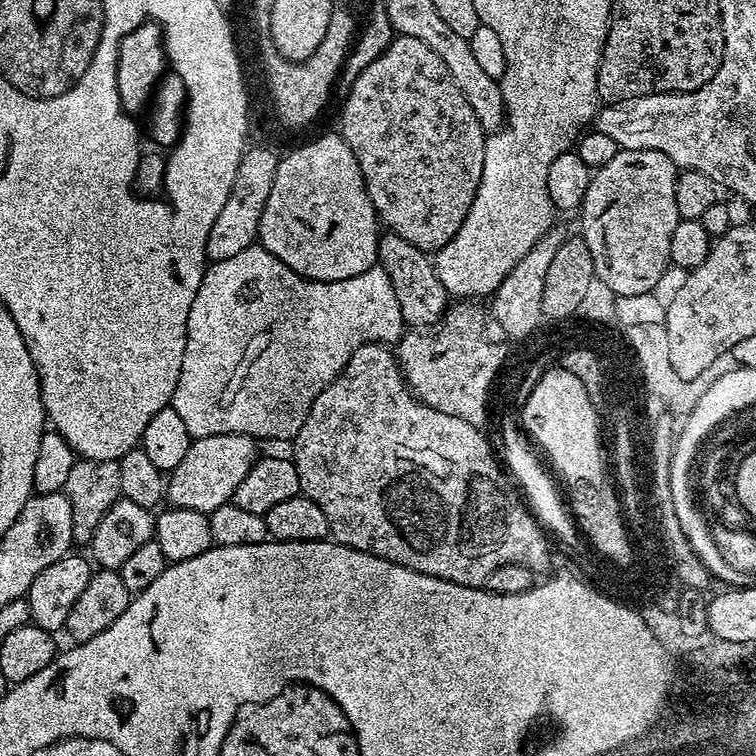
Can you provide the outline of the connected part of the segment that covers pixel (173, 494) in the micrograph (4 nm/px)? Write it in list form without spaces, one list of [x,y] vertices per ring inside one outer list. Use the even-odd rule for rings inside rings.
[[[214,434],[197,436],[186,450],[186,458],[178,462],[166,476],[166,500],[173,508],[210,513],[229,503],[238,482],[252,469],[258,459],[257,441],[251,436]]]

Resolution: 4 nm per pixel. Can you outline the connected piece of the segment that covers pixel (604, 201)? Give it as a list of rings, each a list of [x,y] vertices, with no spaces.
[[[622,148],[618,154],[614,154],[614,158],[610,158],[610,162],[606,162],[606,166],[593,171],[590,190],[586,190],[586,198],[580,203],[578,209],[578,217],[580,216],[579,235],[588,244],[588,249],[592,255],[593,268],[597,271],[597,278],[604,282],[605,286],[616,293],[616,295],[637,296],[647,292],[655,293],[659,279],[662,278],[663,272],[669,267],[672,258],[672,240],[676,237],[676,227],[679,226],[682,219],[678,208],[678,198],[676,197],[677,179],[678,169],[676,164],[669,156],[662,154],[658,150],[626,150]]]

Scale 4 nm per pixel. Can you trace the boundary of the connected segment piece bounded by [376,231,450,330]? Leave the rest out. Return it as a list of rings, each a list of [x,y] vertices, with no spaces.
[[[385,231],[379,237],[376,254],[386,274],[392,279],[394,294],[400,303],[400,312],[404,315],[405,325],[412,330],[427,329],[427,324],[439,325],[449,307],[450,297],[436,276],[436,269],[429,253],[423,248],[406,242],[406,238]]]

